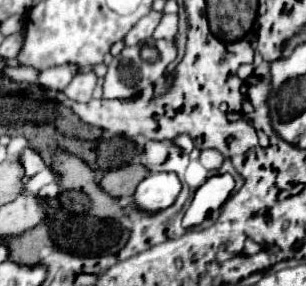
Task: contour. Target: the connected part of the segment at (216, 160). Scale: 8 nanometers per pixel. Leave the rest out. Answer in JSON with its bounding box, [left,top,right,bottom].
[199,150,223,170]

